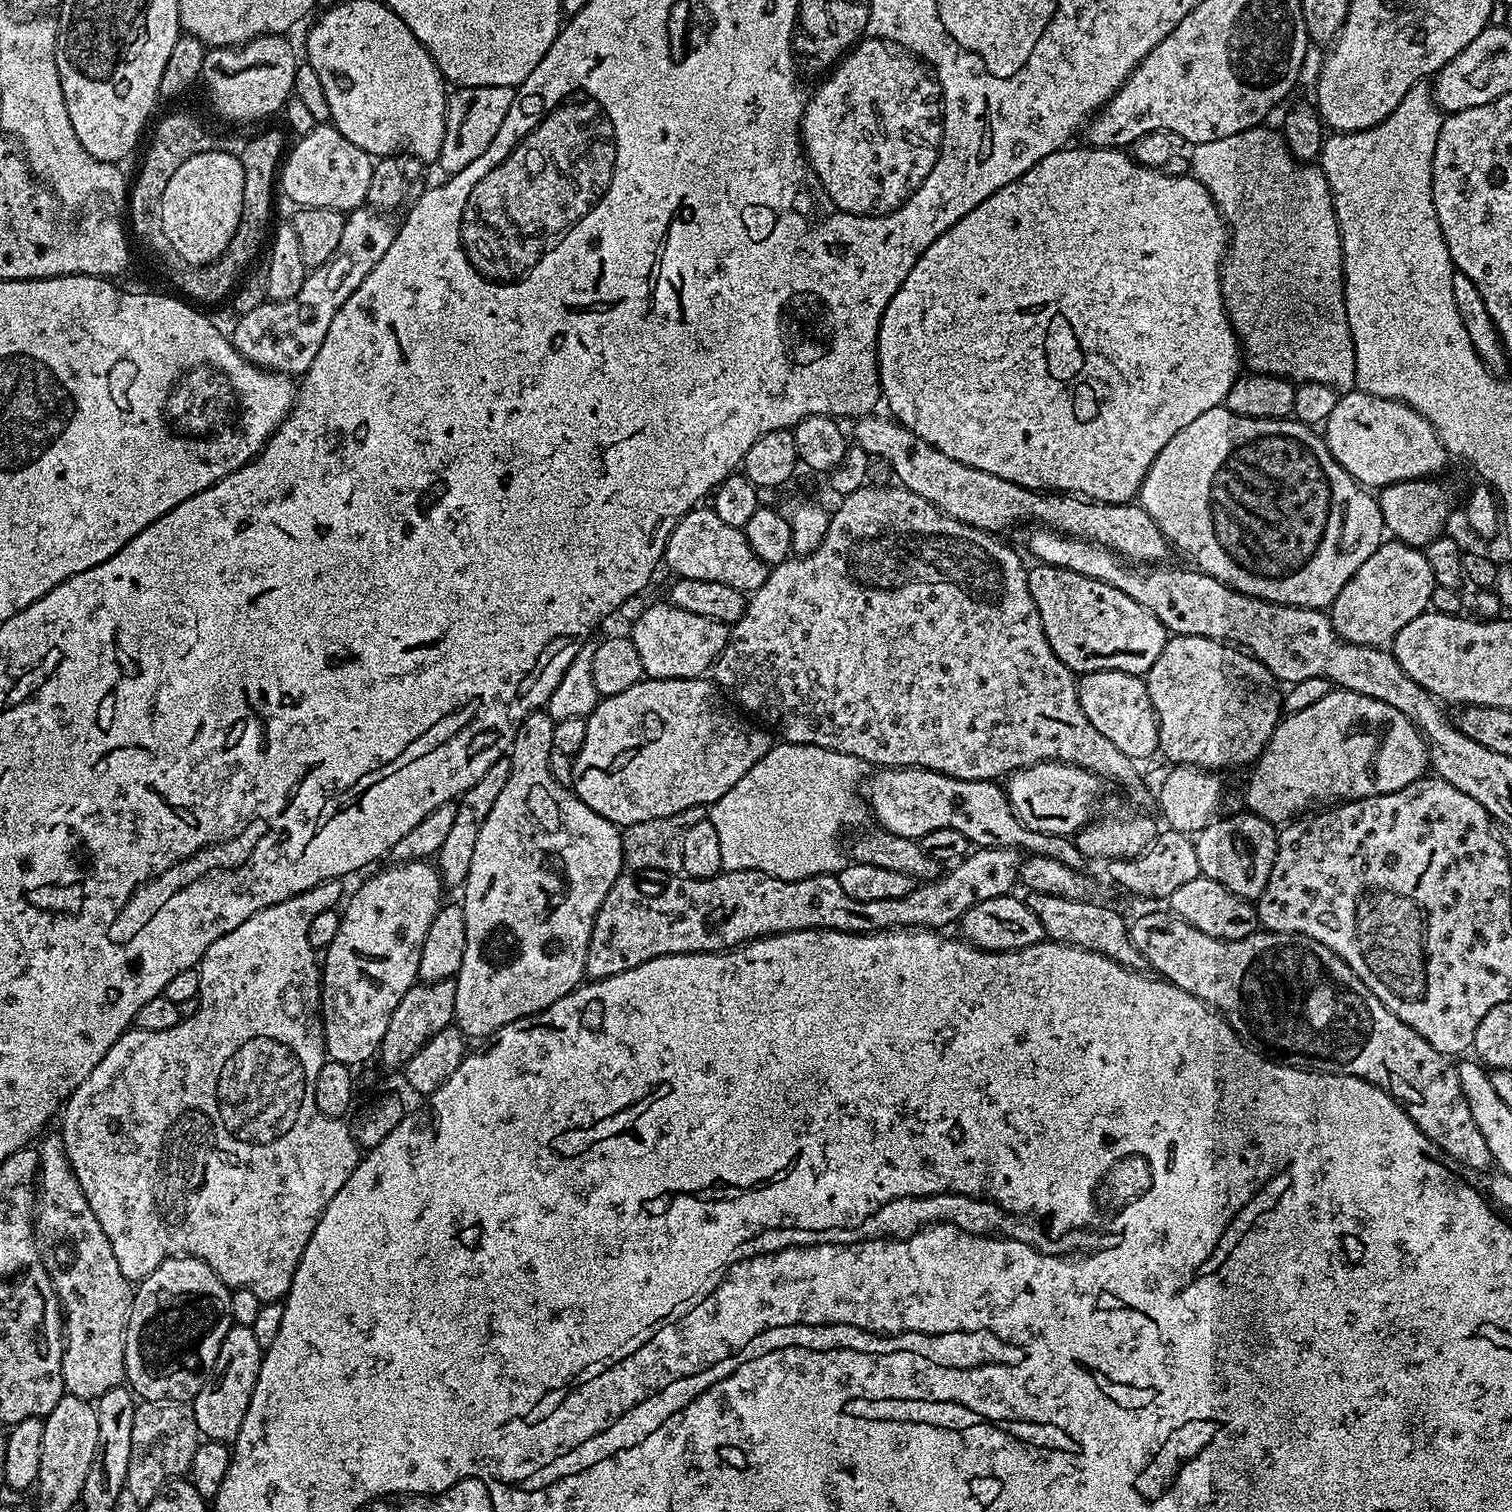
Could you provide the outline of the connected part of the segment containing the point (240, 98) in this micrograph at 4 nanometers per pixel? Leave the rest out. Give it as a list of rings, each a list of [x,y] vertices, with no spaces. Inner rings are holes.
[[[287,35],[259,36],[235,48],[208,48],[205,54],[199,79],[208,91],[208,100],[220,116],[228,120],[260,120],[281,111],[296,87],[298,59]]]

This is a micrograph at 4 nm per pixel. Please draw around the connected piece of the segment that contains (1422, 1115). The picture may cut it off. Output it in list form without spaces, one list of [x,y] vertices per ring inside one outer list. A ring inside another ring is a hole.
[[[1163,911],[1144,912],[1136,921],[1131,921],[1128,936],[1132,944],[1157,977],[1186,990],[1186,994],[1194,994],[1194,998],[1207,1004],[1213,1012],[1219,1012],[1242,1043],[1292,1068],[1362,1078],[1393,1096],[1414,1126],[1450,1154],[1450,1158],[1462,1162],[1469,1170],[1493,1167],[1490,1146],[1486,1146],[1486,1138],[1482,1138],[1482,1130],[1478,1130],[1478,1122],[1474,1122],[1474,1114],[1470,1114],[1468,1099],[1462,1094],[1457,1065],[1434,1050],[1434,1046],[1430,1046],[1422,1034],[1406,1026],[1402,1018],[1386,1010],[1386,1006],[1374,998],[1366,982],[1362,982],[1334,950],[1322,946],[1322,942],[1314,942],[1314,938],[1293,932],[1258,930],[1246,938],[1215,940],[1210,934],[1202,934],[1202,930],[1194,930],[1190,922],[1173,916],[1171,911]]]

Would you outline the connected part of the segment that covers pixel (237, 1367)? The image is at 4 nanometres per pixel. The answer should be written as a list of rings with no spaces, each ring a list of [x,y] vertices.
[[[233,1324],[230,1330],[226,1330],[226,1338],[222,1338],[222,1346],[218,1350],[215,1371],[210,1378],[205,1379],[202,1390],[198,1390],[198,1394],[190,1401],[194,1422],[198,1422],[198,1430],[204,1440],[217,1440],[227,1445],[236,1441],[238,1430],[242,1430],[242,1418],[246,1418],[246,1410],[250,1406],[250,1394],[254,1394],[254,1386],[258,1382],[258,1370],[263,1357],[264,1353],[254,1338],[252,1327]]]

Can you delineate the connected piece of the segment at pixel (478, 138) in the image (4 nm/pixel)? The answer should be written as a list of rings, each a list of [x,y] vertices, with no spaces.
[[[506,86],[466,87],[449,93],[445,101],[442,148],[436,161],[437,167],[445,175],[461,172],[470,162],[485,153],[486,147],[494,140],[498,127],[502,126],[502,120],[514,97],[515,88]]]

